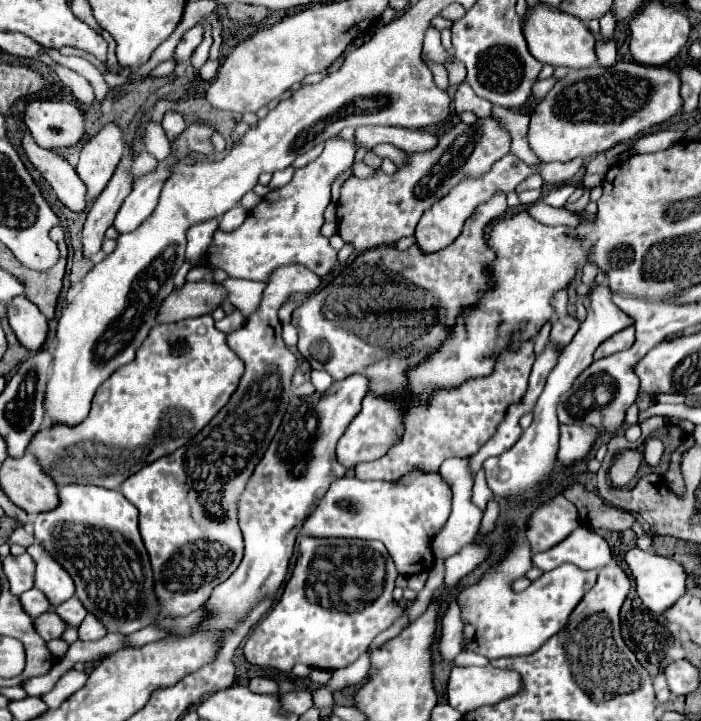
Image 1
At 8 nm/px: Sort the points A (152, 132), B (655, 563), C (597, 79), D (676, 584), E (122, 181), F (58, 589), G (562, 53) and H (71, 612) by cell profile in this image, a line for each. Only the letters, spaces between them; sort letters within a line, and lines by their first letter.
A
B D
C
E
F
G
H

